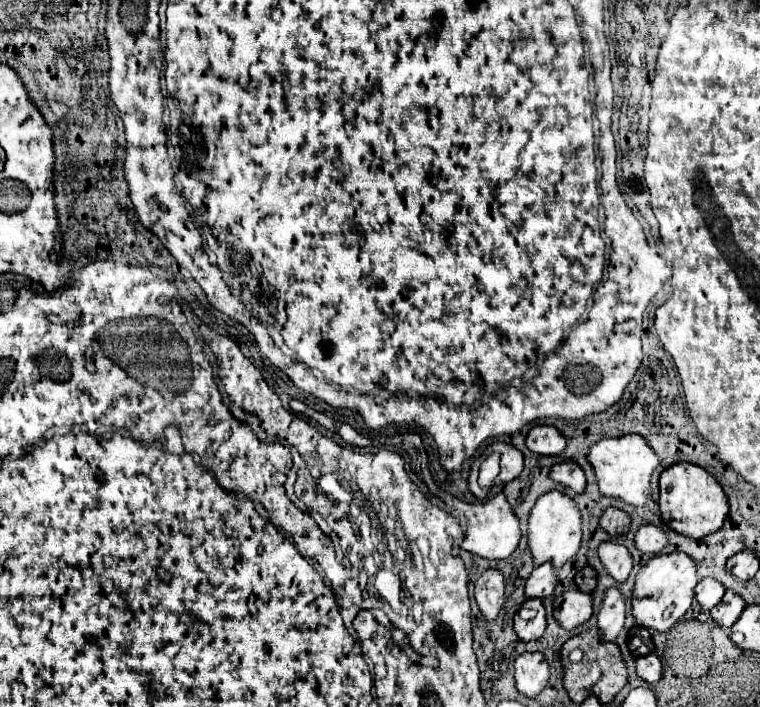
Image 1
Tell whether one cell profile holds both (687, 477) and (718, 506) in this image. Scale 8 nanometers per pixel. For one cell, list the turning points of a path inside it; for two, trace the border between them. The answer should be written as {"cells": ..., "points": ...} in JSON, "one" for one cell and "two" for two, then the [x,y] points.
{"cells":"one","points":[[696,497]]}

